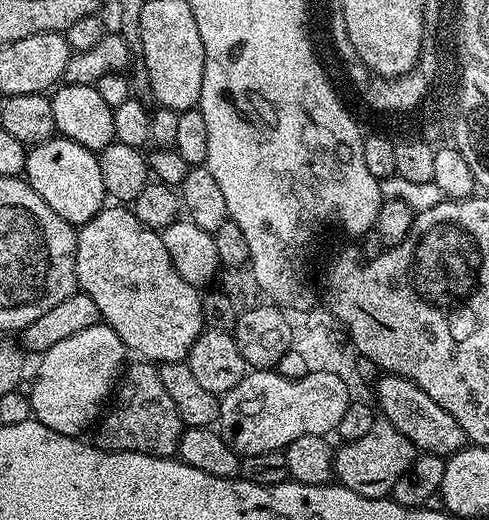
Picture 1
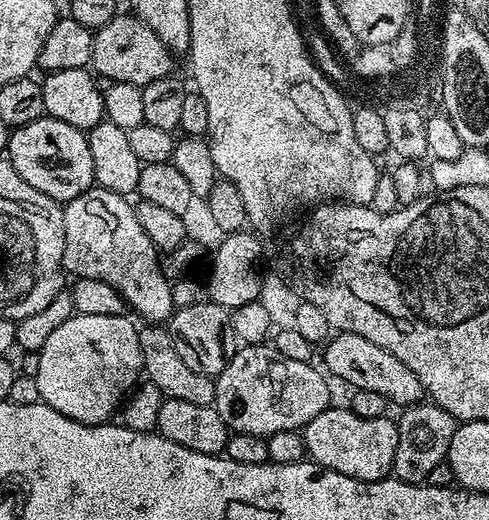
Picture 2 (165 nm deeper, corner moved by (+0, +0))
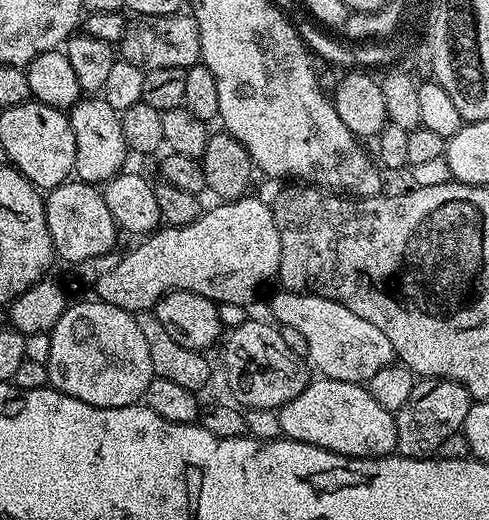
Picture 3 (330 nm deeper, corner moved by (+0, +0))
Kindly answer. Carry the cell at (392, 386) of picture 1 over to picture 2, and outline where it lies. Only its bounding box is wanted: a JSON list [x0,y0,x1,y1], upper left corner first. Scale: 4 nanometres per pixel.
[323,332,425,406]

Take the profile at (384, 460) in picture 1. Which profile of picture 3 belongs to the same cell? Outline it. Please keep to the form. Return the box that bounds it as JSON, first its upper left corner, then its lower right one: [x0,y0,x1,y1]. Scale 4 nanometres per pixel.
[278,378,396,458]

